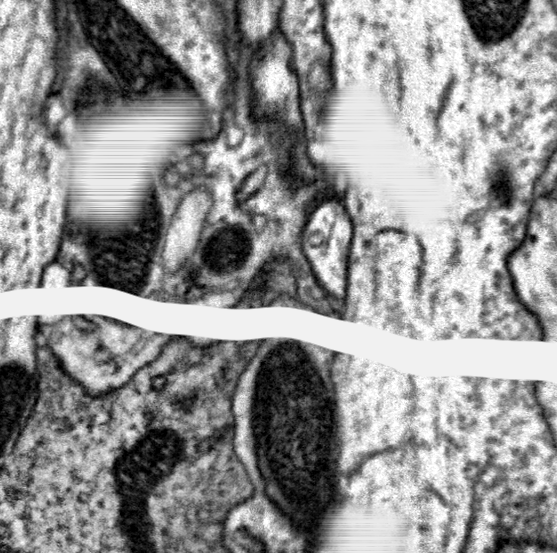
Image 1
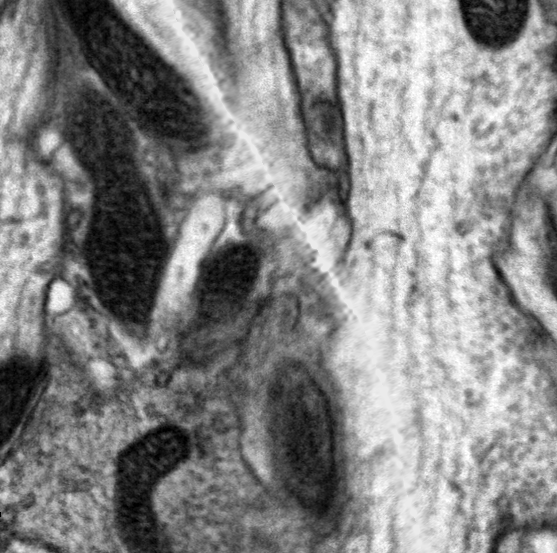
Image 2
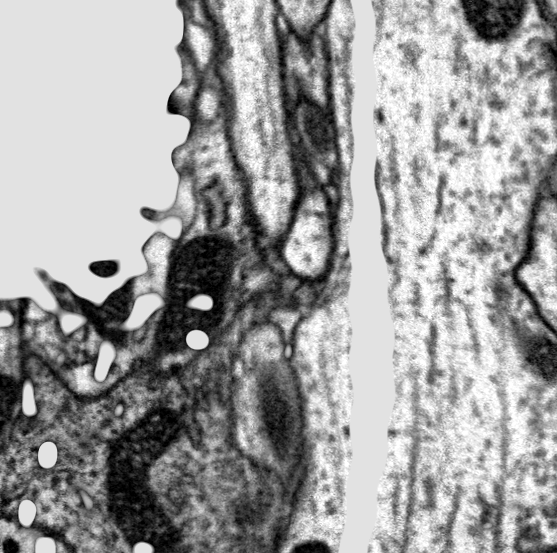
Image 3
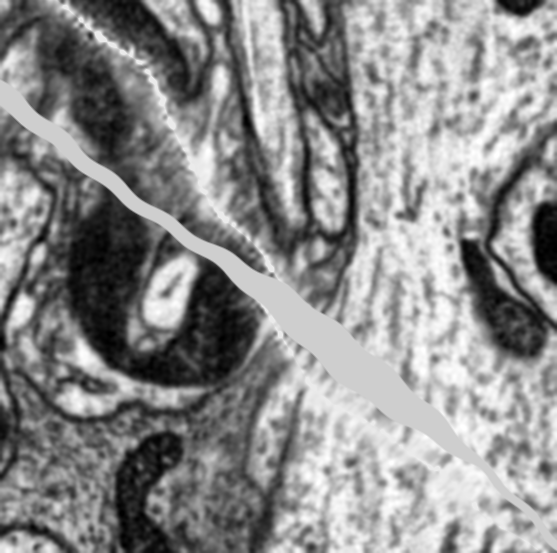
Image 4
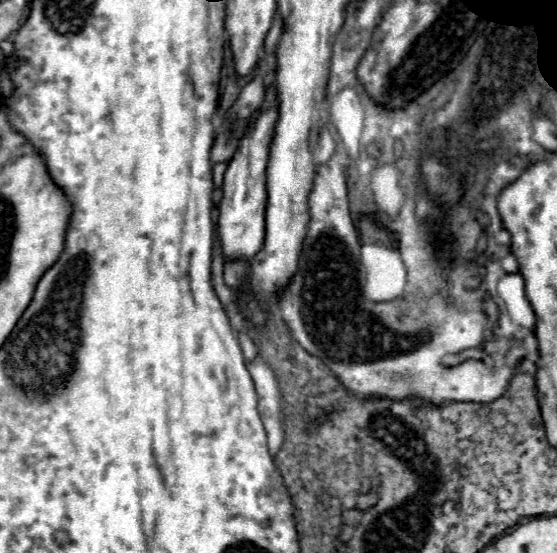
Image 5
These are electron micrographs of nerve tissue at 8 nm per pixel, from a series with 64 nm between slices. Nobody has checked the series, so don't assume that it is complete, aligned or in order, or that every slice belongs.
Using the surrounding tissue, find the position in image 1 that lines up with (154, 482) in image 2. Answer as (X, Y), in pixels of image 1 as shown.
(152, 488)

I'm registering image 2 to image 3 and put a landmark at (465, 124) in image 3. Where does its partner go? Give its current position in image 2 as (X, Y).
(454, 117)

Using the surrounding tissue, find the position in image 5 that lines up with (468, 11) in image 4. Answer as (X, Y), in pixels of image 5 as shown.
(115, 40)

